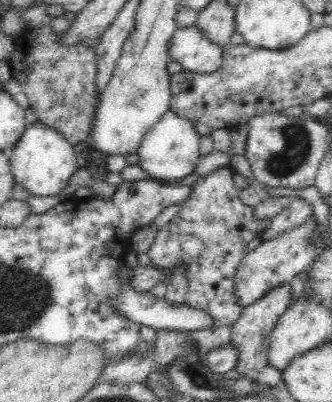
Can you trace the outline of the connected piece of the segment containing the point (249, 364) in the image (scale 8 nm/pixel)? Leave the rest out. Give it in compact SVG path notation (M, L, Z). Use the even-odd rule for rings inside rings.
M290 283L268 290L268 293L264 294L262 298L244 306L236 322L230 326L232 329L231 341L234 343L234 347L238 349L238 364L235 369L241 374L252 376L259 385L277 386L282 383L281 372L269 364L268 348L272 329L276 326L278 316L290 304L290 300L293 298L292 294Z

